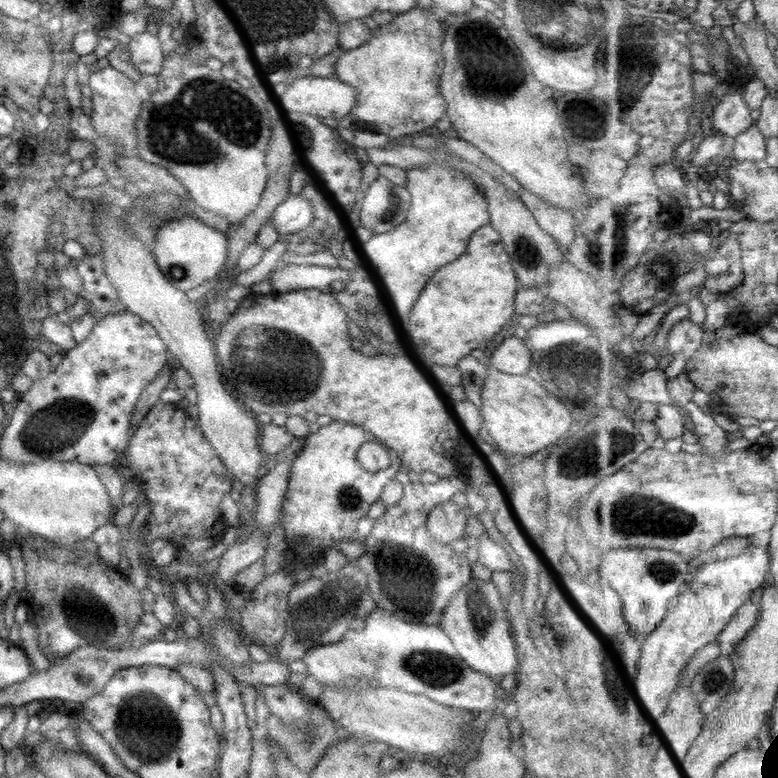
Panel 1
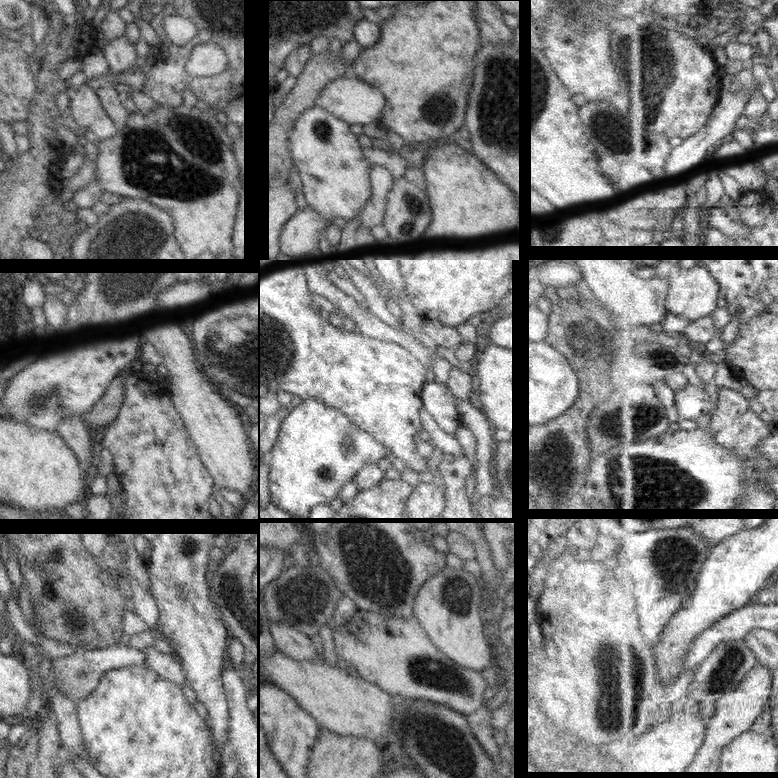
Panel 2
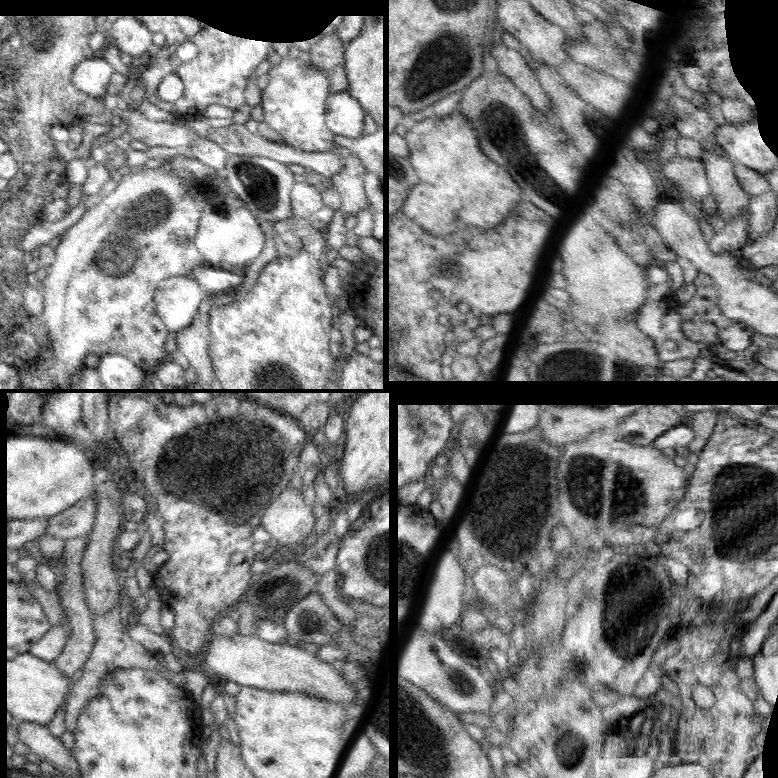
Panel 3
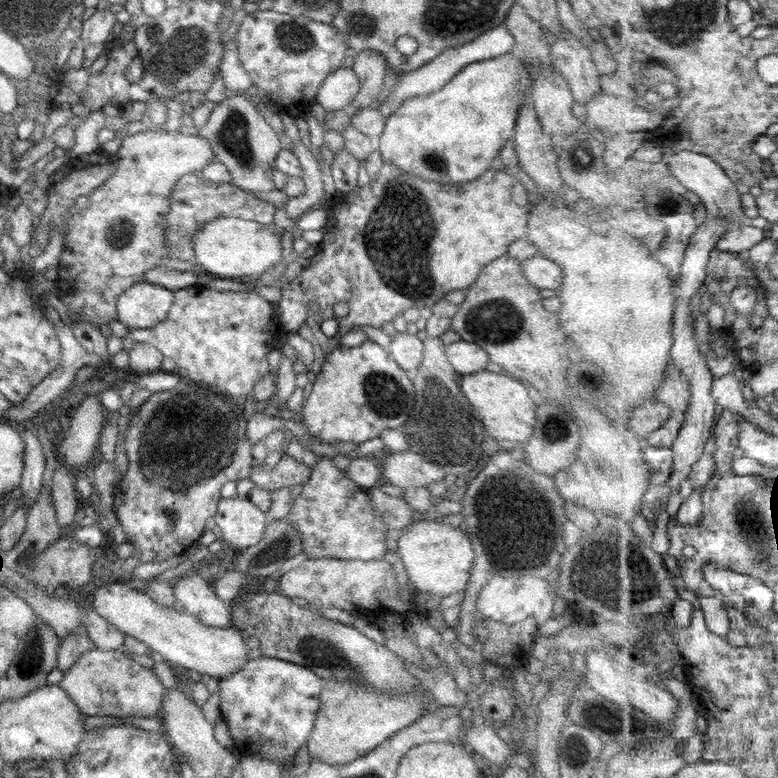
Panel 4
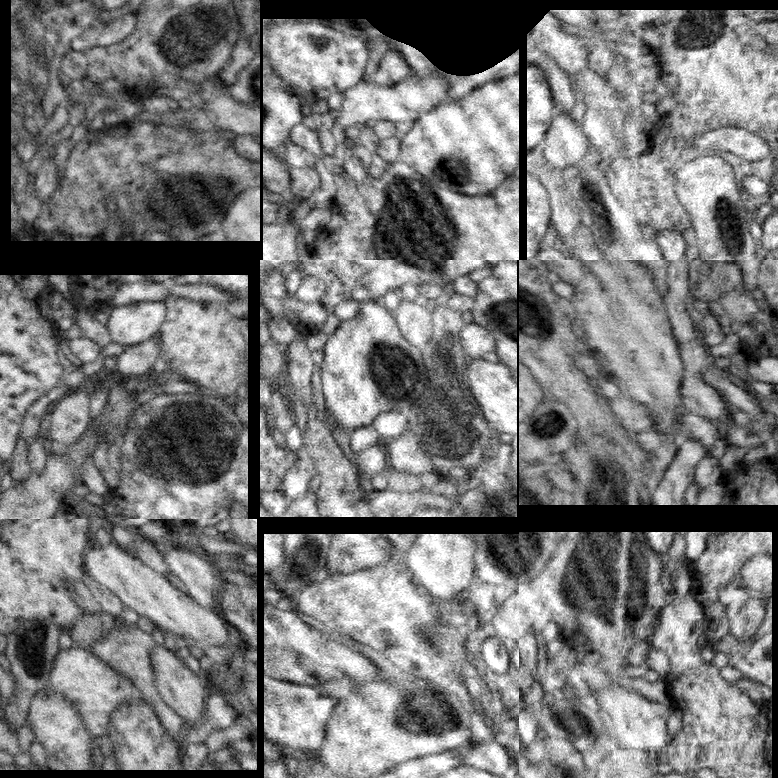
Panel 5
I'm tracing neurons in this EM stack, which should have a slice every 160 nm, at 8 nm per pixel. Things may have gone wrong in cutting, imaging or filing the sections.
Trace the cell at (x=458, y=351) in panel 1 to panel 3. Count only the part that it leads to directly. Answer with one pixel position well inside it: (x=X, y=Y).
(x=481, y=275)

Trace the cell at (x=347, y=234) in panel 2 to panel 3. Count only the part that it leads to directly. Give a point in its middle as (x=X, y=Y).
(x=348, y=183)

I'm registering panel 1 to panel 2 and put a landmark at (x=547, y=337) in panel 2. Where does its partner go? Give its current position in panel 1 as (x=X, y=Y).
(x=526, y=371)

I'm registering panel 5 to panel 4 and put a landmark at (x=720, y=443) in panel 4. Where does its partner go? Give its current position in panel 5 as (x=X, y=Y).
(x=734, y=424)

